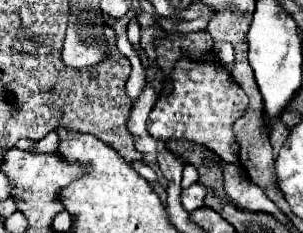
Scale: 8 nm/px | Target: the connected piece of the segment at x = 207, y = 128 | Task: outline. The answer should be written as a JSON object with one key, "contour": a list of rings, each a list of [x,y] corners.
{"contour":[[[213,54],[203,60],[189,60],[187,56],[181,56],[169,74],[169,82],[173,88],[169,94],[161,94],[153,106],[147,132],[157,140],[179,138],[203,144],[223,162],[235,164],[239,160],[239,146],[235,144],[233,122],[243,114],[243,108],[247,108],[247,94],[239,88],[239,84],[235,84],[231,72],[215,62]]]}

